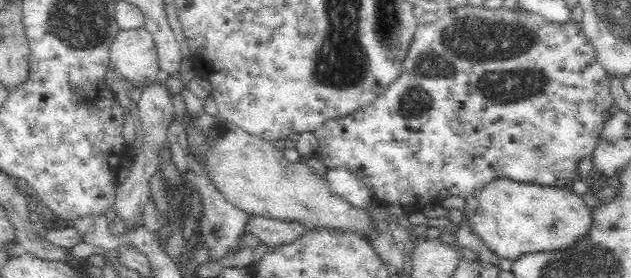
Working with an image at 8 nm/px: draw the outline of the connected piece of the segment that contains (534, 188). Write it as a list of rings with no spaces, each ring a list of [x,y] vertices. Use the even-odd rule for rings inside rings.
[[[496,179],[478,191],[474,197],[466,199],[465,211],[462,211],[466,223],[480,235],[490,249],[500,258],[516,261],[526,253],[546,253],[546,251],[566,251],[576,245],[580,239],[590,235],[592,229],[592,209],[586,206],[581,195],[569,187],[544,186],[509,179]]]

